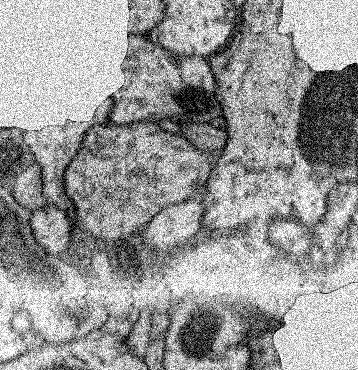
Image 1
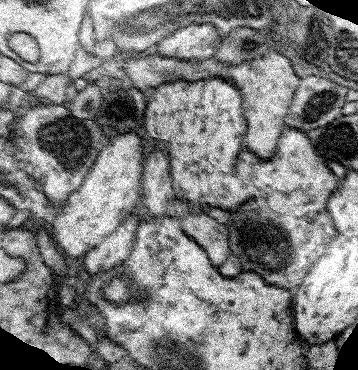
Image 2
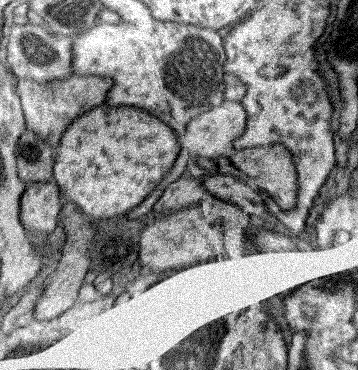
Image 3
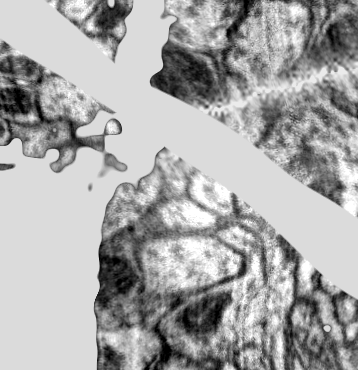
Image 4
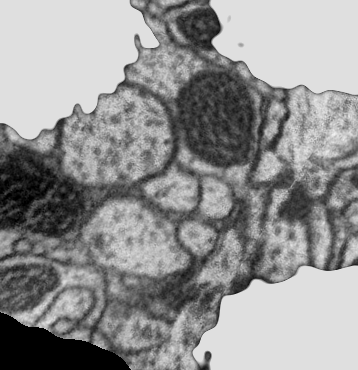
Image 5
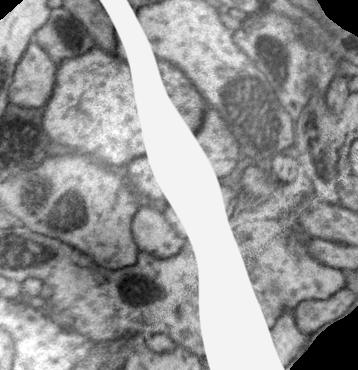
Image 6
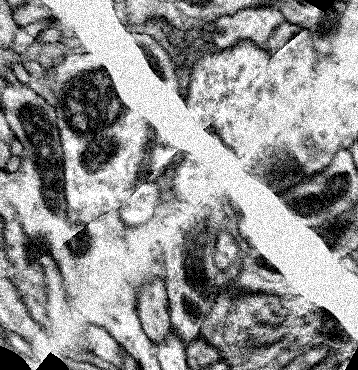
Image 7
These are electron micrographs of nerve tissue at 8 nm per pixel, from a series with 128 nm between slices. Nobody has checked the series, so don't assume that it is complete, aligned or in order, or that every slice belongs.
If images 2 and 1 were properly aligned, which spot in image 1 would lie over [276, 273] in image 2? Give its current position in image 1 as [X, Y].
[207, 82]

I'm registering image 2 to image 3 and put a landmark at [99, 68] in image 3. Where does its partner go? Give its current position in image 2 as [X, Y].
[283, 141]

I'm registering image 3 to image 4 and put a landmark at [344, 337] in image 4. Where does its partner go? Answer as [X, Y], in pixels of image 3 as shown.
[350, 318]

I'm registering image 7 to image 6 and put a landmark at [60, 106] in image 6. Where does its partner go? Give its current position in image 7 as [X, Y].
[214, 77]

